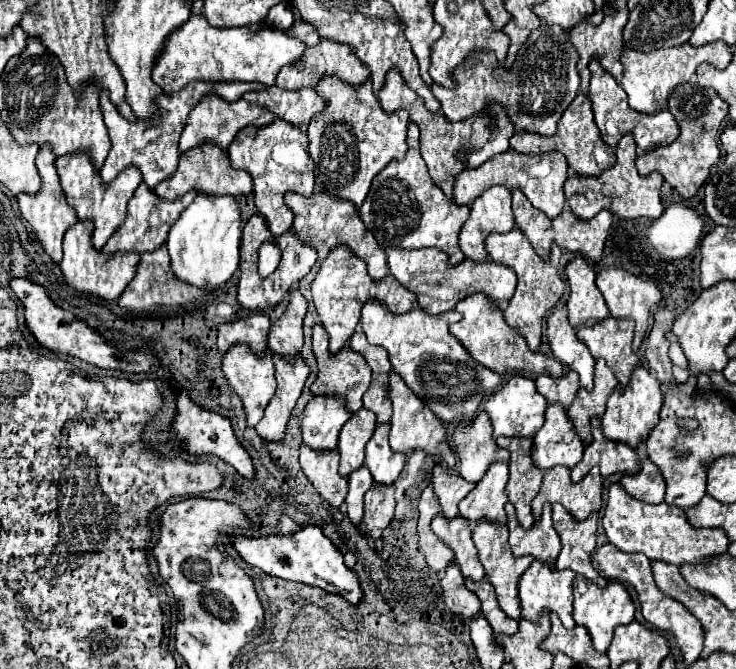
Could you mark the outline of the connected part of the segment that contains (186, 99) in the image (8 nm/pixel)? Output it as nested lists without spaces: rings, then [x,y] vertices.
[[[194,80],[194,82],[190,82],[188,86],[184,86],[182,90],[174,92],[174,94],[156,96],[158,110],[154,112],[154,116],[148,118],[148,120],[136,120],[136,122],[128,122],[126,118],[122,118],[122,114],[110,102],[108,90],[102,90],[100,92],[100,110],[102,110],[104,124],[108,126],[108,134],[110,134],[110,142],[112,142],[108,158],[106,158],[104,166],[100,168],[102,180],[110,182],[126,166],[138,166],[142,176],[144,176],[144,182],[150,188],[154,188],[158,182],[162,182],[164,178],[174,174],[174,170],[178,166],[178,158],[180,158],[180,152],[178,152],[180,134],[184,130],[184,124],[186,124],[186,118],[188,118],[190,110],[200,102],[200,98],[204,94],[216,92],[224,100],[236,102],[236,100],[242,98],[242,94],[246,94],[250,90],[262,90],[262,88],[266,88],[266,86],[262,86],[260,82],[206,82],[206,80]]]

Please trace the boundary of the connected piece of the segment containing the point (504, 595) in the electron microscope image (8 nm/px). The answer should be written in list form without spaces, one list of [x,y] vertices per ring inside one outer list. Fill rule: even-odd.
[[[476,522],[474,530],[472,530],[472,540],[474,546],[480,552],[480,562],[486,570],[486,578],[492,582],[492,586],[496,588],[496,596],[500,602],[500,608],[514,620],[522,620],[520,614],[520,602],[518,602],[518,580],[520,576],[526,572],[526,568],[532,564],[532,556],[514,556],[508,544],[508,526],[500,524],[500,522]]]

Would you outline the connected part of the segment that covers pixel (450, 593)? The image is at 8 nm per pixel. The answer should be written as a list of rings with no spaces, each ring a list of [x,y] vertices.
[[[452,562],[446,566],[446,572],[444,572],[444,578],[440,580],[440,584],[444,590],[444,602],[454,614],[460,614],[466,620],[472,618],[474,614],[478,614],[478,610],[480,610],[478,596],[464,586],[464,576],[460,574],[458,564]]]

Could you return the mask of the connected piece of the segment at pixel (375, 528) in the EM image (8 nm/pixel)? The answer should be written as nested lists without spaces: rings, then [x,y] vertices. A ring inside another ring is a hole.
[[[374,484],[366,492],[364,498],[364,526],[370,532],[370,536],[376,540],[382,536],[382,530],[390,524],[394,516],[394,486],[386,484]]]

